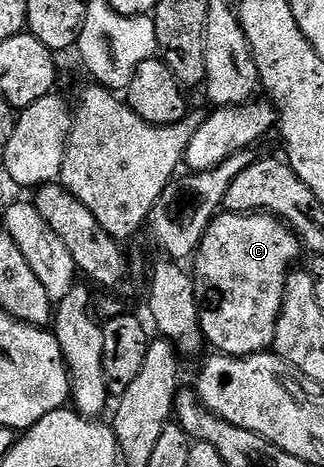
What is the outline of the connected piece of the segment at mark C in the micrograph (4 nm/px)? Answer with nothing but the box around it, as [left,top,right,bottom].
[193,213,301,355]

